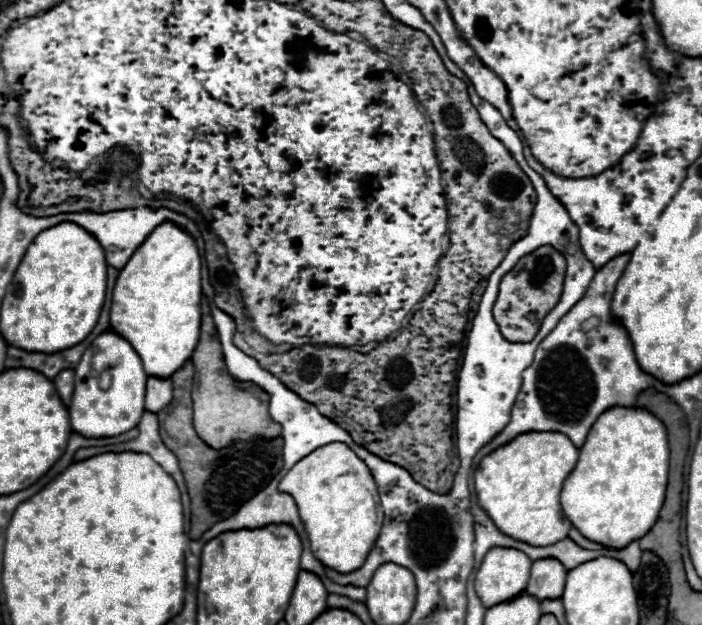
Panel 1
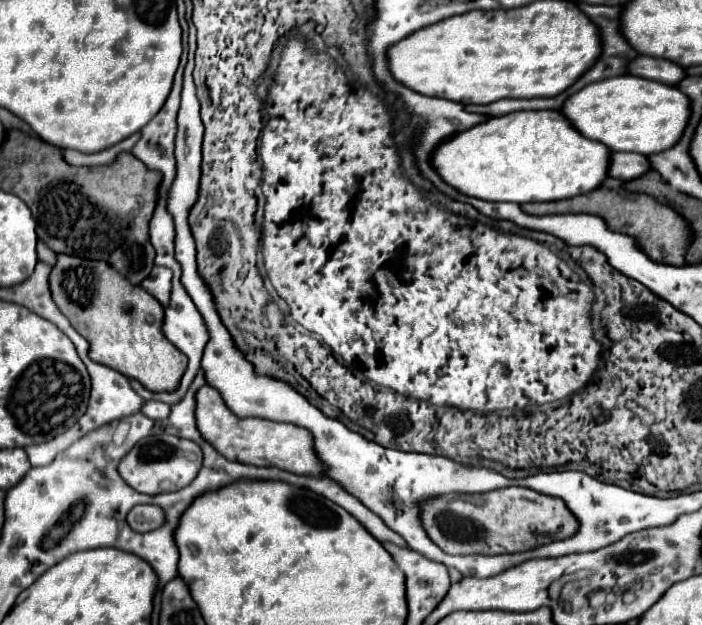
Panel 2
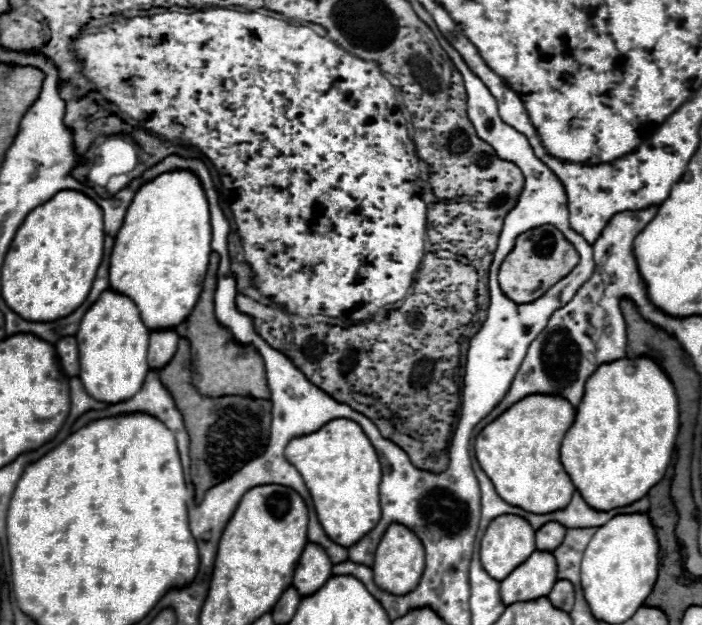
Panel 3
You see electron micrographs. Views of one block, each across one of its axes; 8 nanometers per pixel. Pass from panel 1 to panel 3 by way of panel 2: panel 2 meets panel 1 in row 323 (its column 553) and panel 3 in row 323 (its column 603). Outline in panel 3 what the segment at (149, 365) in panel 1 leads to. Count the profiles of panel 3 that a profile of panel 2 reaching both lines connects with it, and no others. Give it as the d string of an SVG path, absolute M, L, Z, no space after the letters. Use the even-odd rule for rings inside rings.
M168 172L144 184L136 192L136 198L126 212L126 220L116 236L110 256L110 288L118 294L128 296L136 304L140 318L150 332L152 328L176 328L178 324L182 324L200 298L208 268L208 252L212 252L209 212L204 190L198 178L190 172Z

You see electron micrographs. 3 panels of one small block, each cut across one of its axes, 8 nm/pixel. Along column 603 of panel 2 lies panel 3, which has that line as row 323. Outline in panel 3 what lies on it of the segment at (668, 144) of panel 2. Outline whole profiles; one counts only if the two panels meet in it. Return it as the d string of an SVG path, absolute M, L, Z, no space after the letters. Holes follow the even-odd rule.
M104 290L96 304L84 314L76 340L80 344L80 374L84 390L98 402L114 404L116 400L130 400L140 392L148 368L148 336L136 304L114 290Z

